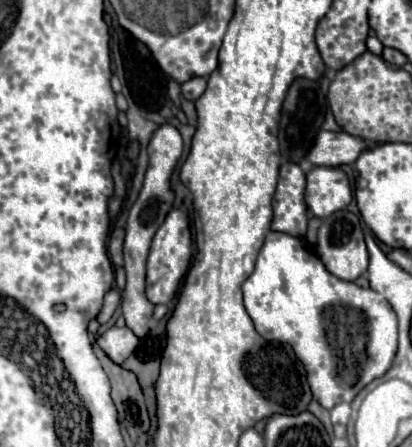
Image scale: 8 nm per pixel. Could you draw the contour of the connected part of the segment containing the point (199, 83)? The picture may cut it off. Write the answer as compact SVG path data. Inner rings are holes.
M192 78L192 80L182 84L182 96L186 100L192 100L192 102L198 100L204 90L206 90L206 80L204 78Z

